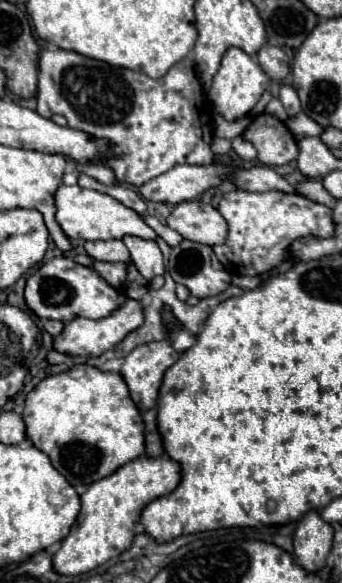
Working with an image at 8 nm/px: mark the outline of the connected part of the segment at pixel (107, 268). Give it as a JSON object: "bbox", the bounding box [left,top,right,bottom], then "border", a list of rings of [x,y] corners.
{"bbox":[92,261,126,287],"border":[[[94,261],[92,265],[112,287],[122,287],[126,279],[126,263],[104,263],[104,261]]]}

